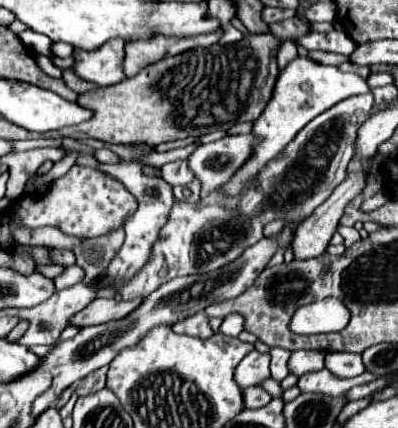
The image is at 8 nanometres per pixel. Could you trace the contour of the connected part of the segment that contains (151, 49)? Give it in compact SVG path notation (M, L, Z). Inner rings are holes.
M221 29L211 35L199 35L197 39L145 39L143 43L129 43L125 47L123 57L123 71L125 77L135 77L141 69L145 69L151 63L157 63L167 57L175 57L187 49L195 47L209 47L211 43L217 43L221 37Z

